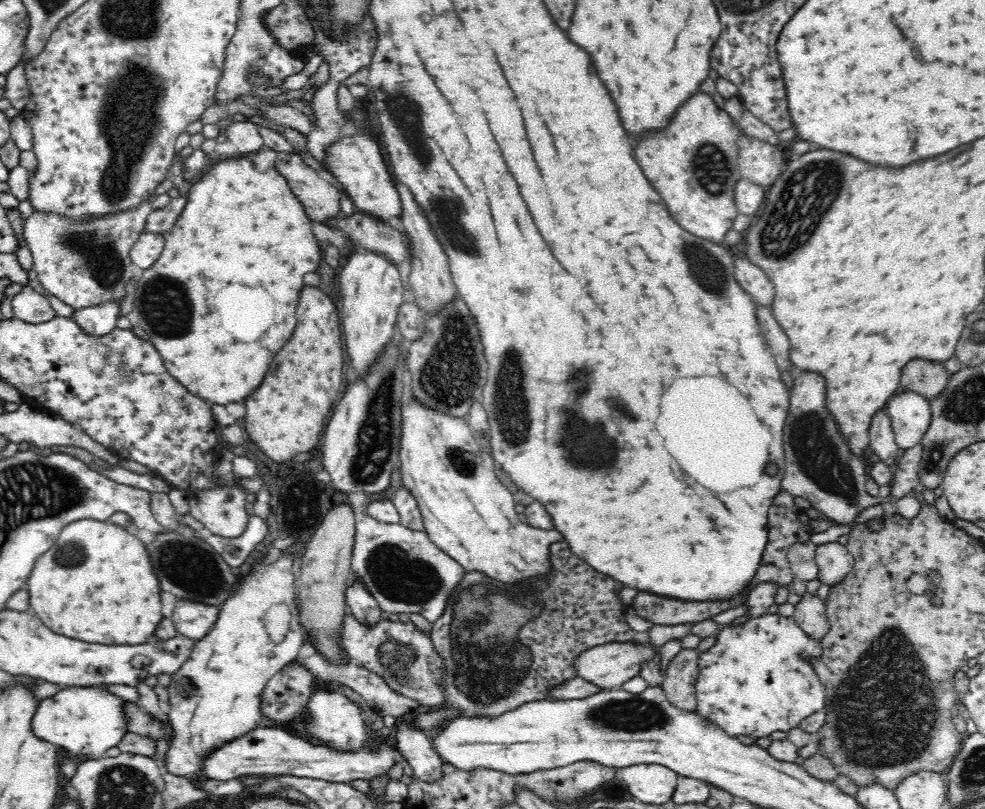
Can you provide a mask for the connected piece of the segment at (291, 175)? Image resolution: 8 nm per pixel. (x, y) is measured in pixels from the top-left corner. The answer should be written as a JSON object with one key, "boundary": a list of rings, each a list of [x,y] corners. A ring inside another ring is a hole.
{"boundary":[[[276,153],[275,168],[288,178],[288,184],[314,222],[326,222],[341,216],[342,191],[333,181],[304,164],[298,153]]]}

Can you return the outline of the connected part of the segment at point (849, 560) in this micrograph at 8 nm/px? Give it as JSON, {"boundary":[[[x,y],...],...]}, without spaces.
{"boundary":[[[838,541],[818,545],[815,548],[815,557],[818,563],[818,578],[822,584],[838,584],[854,566],[853,556],[846,545]]]}

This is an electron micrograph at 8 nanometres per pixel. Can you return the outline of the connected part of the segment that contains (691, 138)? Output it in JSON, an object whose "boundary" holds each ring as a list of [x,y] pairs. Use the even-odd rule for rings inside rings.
{"boundary":[[[700,93],[680,108],[671,126],[663,132],[636,146],[636,162],[664,200],[676,224],[696,239],[729,248],[725,238],[740,213],[734,203],[734,190],[743,179],[739,170],[738,145],[742,131],[724,109],[716,107],[712,98]]]}

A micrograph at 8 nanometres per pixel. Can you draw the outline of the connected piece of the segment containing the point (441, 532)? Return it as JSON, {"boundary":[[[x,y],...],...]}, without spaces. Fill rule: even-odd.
{"boundary":[[[414,393],[410,394],[406,398],[406,406],[401,406],[401,439],[399,446],[399,459],[401,462],[401,480],[403,487],[409,490],[409,493],[414,497],[417,502],[419,511],[421,512],[423,518],[423,525],[425,526],[425,532],[428,538],[442,551],[444,554],[450,556],[456,560],[462,568],[467,571],[480,571],[482,574],[487,574],[496,580],[501,580],[503,583],[516,584],[518,580],[526,578],[527,576],[532,576],[532,579],[536,577],[541,577],[546,571],[549,571],[549,546],[553,542],[560,542],[564,540],[564,536],[558,532],[558,530],[546,530],[534,528],[528,523],[524,522],[520,514],[516,512],[516,504],[518,503],[515,499],[515,493],[513,489],[505,487],[499,481],[499,471],[495,468],[495,460],[488,450],[480,449],[478,441],[472,430],[470,430],[470,425],[468,425],[463,417],[450,416],[444,412],[437,411],[434,408],[428,407],[428,405],[422,404],[422,402],[416,399]]]}

